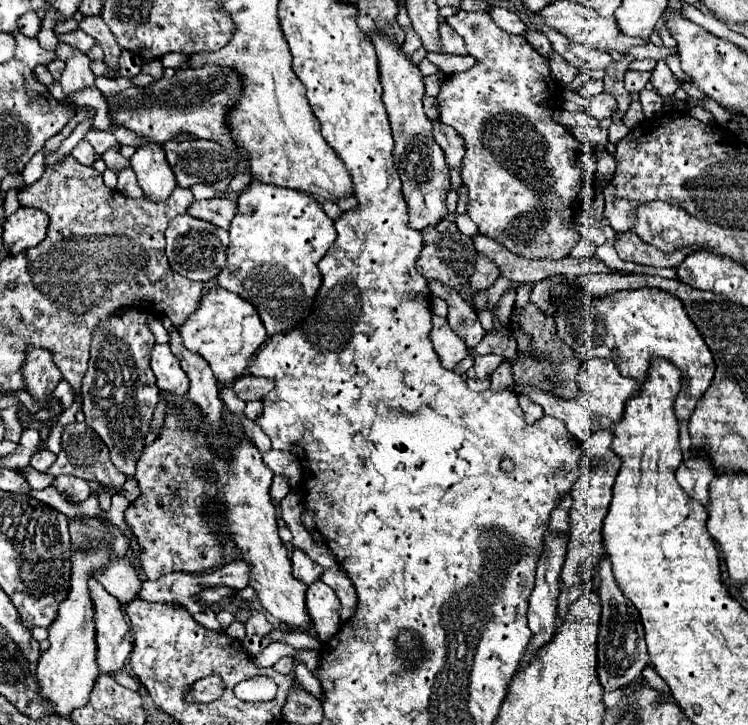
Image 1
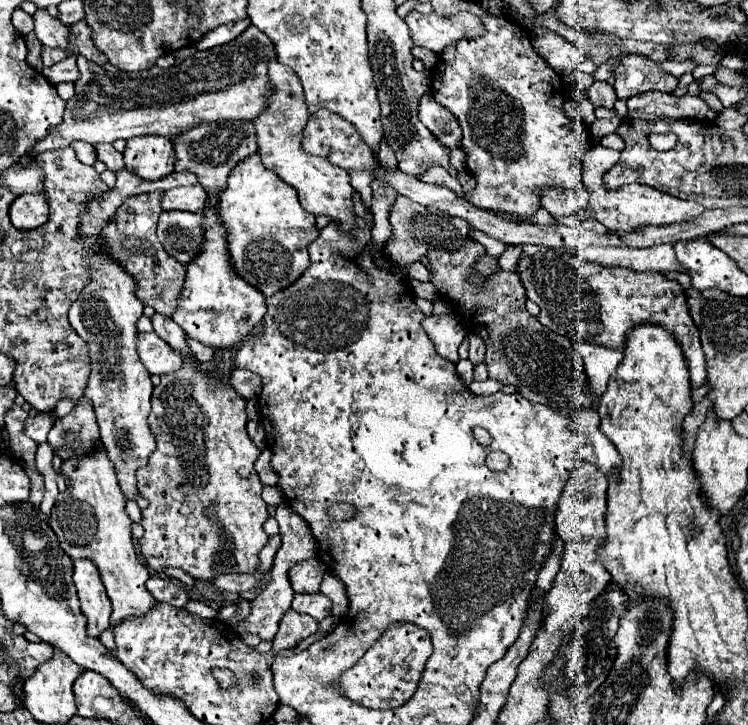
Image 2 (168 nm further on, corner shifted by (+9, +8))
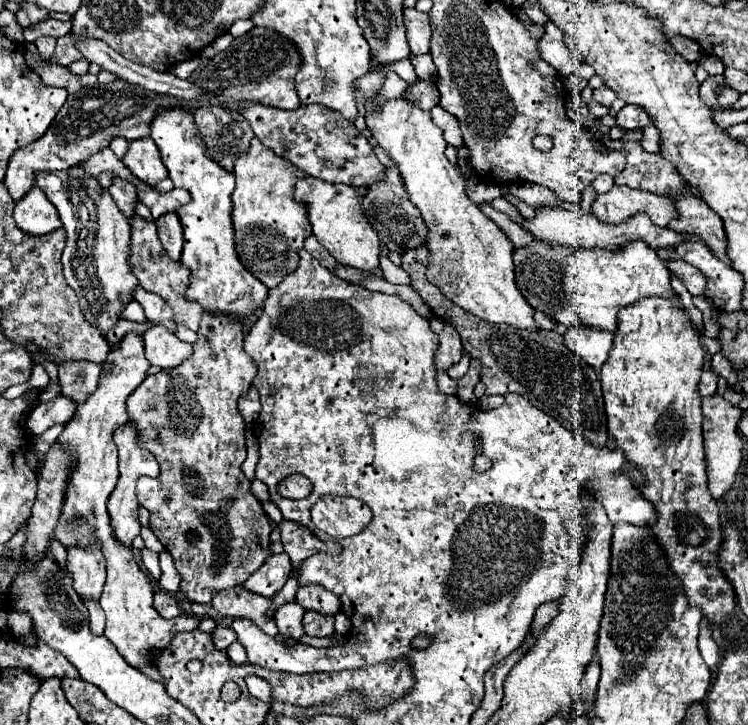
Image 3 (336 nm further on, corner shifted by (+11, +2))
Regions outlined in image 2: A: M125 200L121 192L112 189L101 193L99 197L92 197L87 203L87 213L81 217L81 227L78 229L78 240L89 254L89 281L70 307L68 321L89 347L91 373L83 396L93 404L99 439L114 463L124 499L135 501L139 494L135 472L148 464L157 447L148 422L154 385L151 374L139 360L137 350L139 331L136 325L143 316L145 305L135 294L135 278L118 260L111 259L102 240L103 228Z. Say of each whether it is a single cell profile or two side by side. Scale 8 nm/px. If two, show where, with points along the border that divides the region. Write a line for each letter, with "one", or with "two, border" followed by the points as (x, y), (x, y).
A: one

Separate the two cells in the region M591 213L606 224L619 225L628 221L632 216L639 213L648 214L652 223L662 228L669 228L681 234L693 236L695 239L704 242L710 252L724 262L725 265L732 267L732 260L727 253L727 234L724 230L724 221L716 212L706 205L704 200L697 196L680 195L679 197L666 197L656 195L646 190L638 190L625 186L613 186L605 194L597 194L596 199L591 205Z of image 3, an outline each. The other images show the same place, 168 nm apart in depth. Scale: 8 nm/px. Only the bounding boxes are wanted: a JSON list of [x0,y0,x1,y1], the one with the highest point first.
[[591,186,679,228],[669,195,732,267]]

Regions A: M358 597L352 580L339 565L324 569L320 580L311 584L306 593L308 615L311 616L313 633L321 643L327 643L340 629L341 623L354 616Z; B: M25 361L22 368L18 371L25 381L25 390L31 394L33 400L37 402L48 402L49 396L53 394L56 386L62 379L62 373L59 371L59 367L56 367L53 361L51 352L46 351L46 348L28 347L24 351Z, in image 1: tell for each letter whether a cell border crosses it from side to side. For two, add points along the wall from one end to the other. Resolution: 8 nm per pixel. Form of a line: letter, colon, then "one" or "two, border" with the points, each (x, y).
A: two, border (320, 578), (335, 592), (339, 599), (339, 620), (341, 622)
B: one

